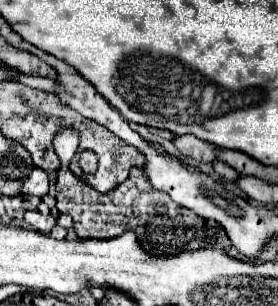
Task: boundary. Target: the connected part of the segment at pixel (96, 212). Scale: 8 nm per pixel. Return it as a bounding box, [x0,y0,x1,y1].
[57,166,239,258]

